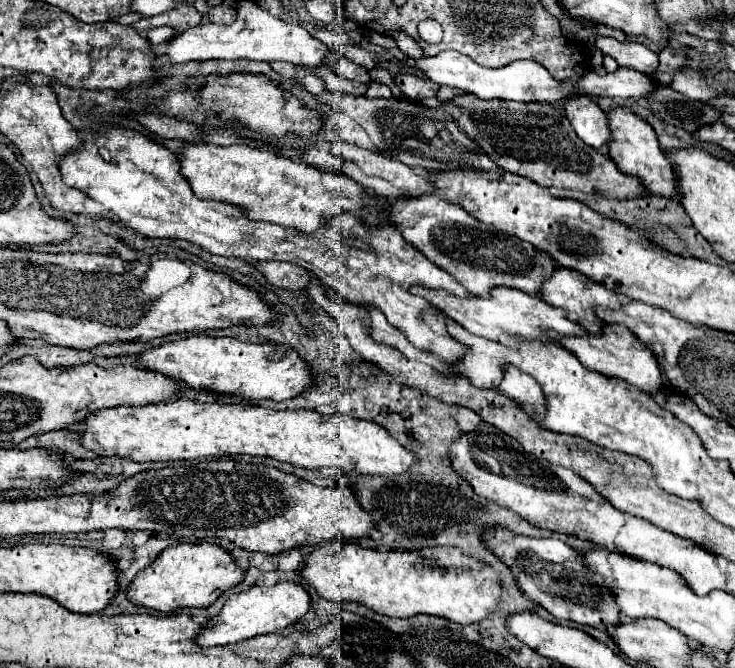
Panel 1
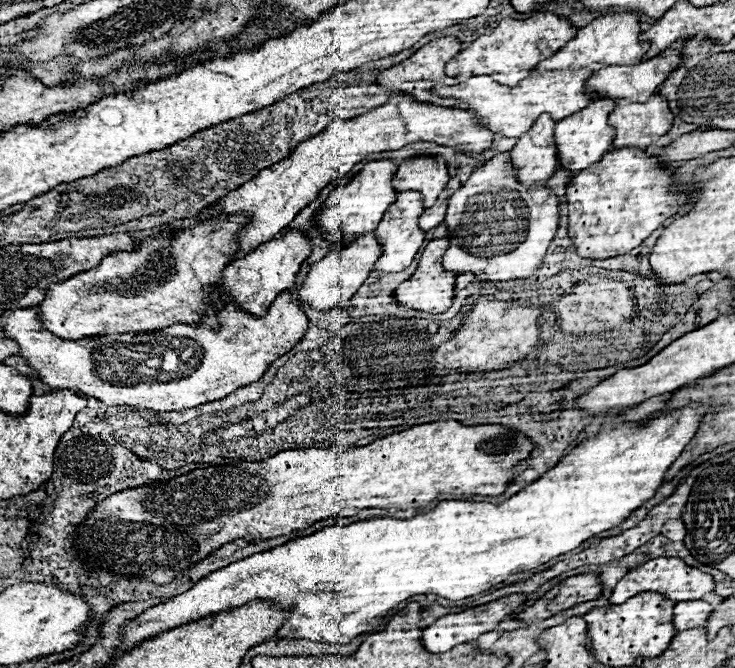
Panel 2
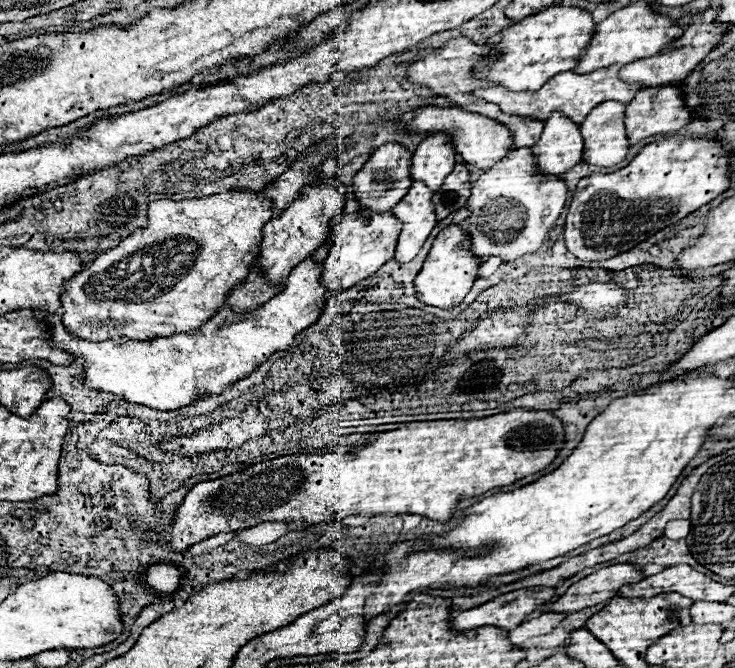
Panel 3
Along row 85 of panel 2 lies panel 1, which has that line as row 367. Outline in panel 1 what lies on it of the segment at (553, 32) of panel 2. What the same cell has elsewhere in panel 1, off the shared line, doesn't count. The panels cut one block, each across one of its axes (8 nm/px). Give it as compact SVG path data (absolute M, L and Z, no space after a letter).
M506 364L504 378L496 388L500 394L510 396L518 404L530 404L536 412L536 422L542 422L546 418L546 400L542 386L530 376L520 372L520 368L514 368L514 364Z

